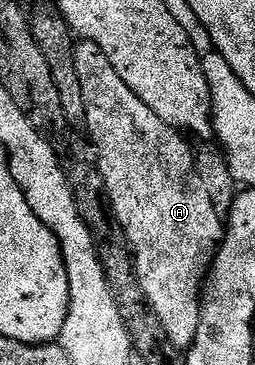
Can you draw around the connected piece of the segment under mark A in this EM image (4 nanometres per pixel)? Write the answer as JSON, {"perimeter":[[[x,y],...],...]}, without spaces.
{"perimeter":[[[79,41],[75,45],[73,65],[77,65],[77,81],[81,81],[81,93],[85,96],[85,113],[87,114],[85,131],[89,136],[90,146],[97,156],[99,172],[107,190],[107,201],[111,205],[111,213],[115,217],[115,222],[119,224],[122,238],[125,240],[133,256],[135,264],[134,276],[143,291],[144,297],[147,299],[148,305],[151,306],[151,311],[161,321],[161,325],[165,329],[169,341],[180,349],[189,348],[193,345],[193,341],[197,337],[197,325],[201,321],[203,284],[207,278],[208,271],[211,270],[211,263],[215,259],[215,254],[219,252],[219,244],[223,241],[223,232],[225,230],[224,220],[213,209],[208,193],[201,185],[201,177],[197,177],[197,173],[195,172],[197,155],[194,150],[191,152],[190,145],[186,143],[188,140],[180,132],[176,131],[175,128],[165,125],[165,121],[161,121],[161,117],[157,117],[157,113],[153,113],[153,109],[149,109],[149,105],[145,105],[145,101],[141,101],[141,97],[137,97],[137,93],[133,93],[133,89],[129,89],[129,85],[125,85],[125,81],[121,81],[121,76],[117,74],[117,69],[113,69],[113,65],[109,65],[109,57],[105,57],[105,53],[101,53],[101,49],[97,49],[97,45],[86,41]]]}

